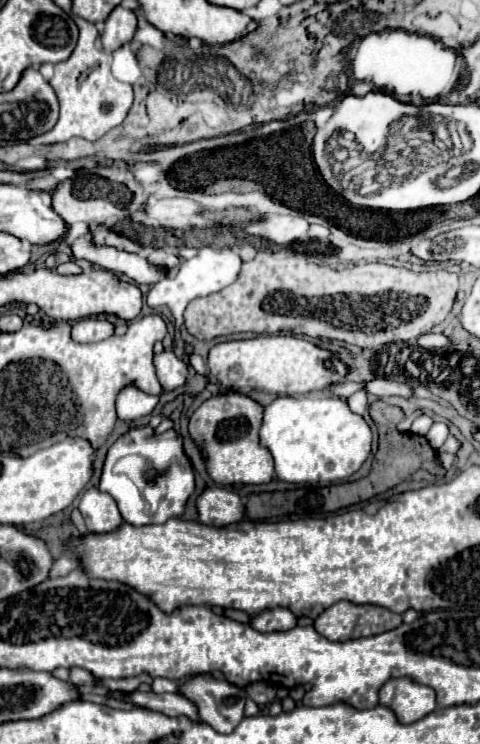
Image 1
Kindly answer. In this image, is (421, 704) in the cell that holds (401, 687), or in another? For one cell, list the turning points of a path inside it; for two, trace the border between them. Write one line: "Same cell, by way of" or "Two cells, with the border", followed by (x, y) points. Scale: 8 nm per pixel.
Same cell, by way of (418, 697)

